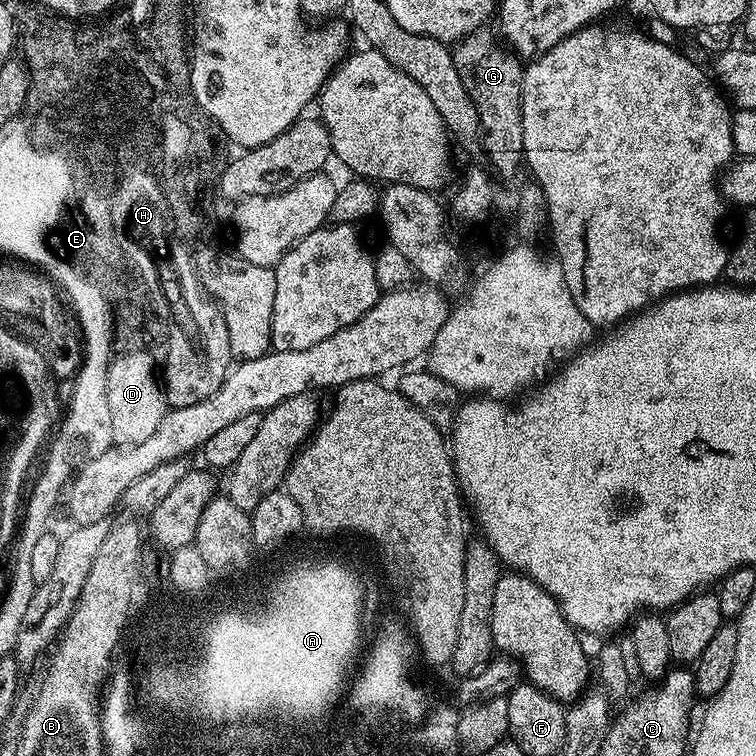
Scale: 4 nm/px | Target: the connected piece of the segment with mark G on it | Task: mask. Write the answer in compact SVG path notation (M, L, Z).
M488 30L471 32L463 42L455 45L453 61L461 75L465 90L478 110L482 156L488 159L487 167L504 180L512 180L524 164L522 146L522 82L525 65Z

